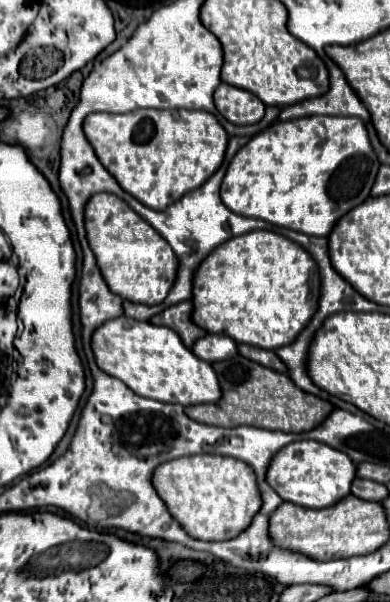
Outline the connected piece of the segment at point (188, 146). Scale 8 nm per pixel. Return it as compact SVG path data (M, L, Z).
M136 109L126 115L90 113L84 119L84 133L120 187L158 211L164 211L186 191L202 187L222 165L228 147L228 133L212 113L188 109Z

